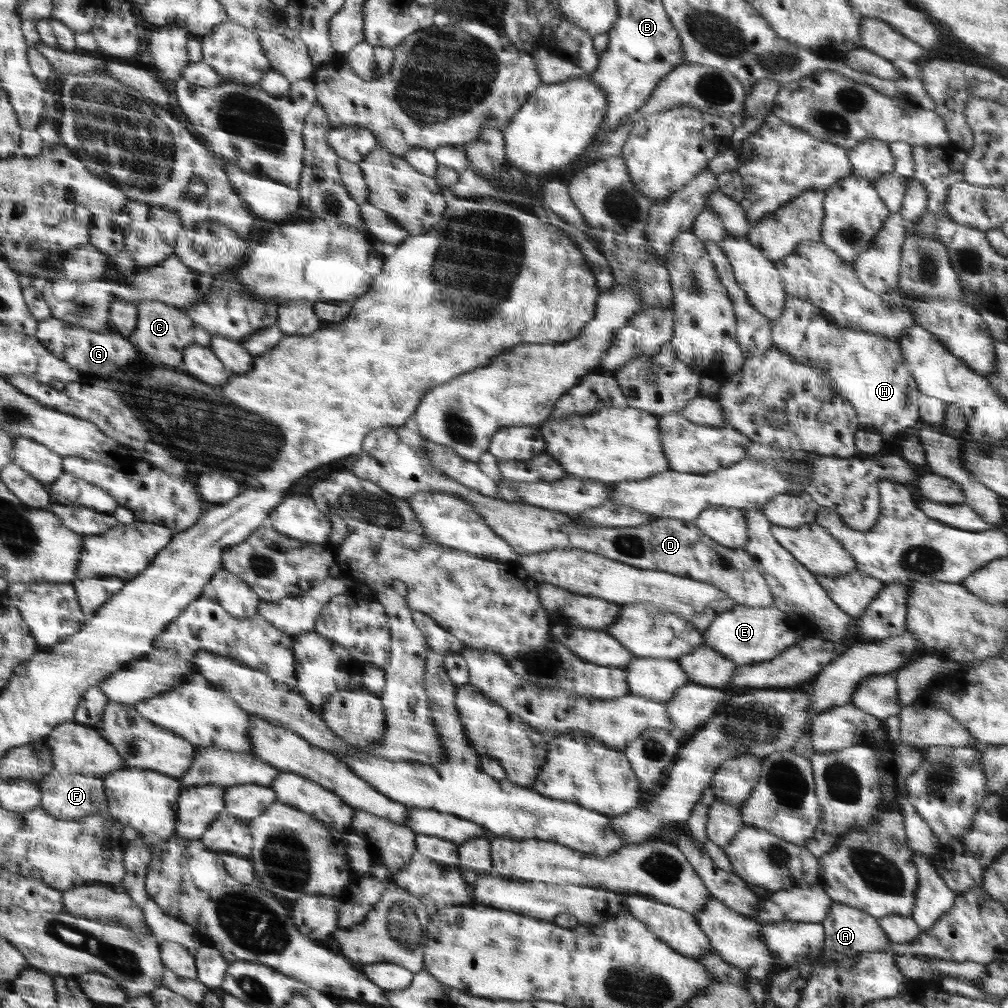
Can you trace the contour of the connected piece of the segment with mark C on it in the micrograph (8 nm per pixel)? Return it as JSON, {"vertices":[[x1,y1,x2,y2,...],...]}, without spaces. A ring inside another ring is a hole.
{"vertices":[[142,301,137,305,136,328,126,337,138,348,140,357,146,361,180,368,183,362,183,352,187,346,209,346,211,334,206,332,197,322,190,320,177,307,162,301]]}

